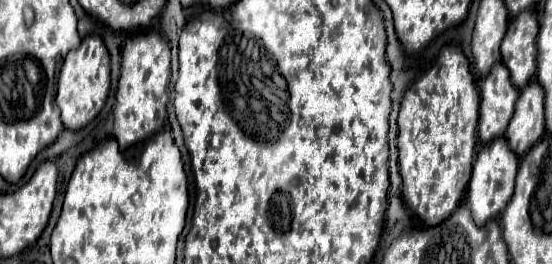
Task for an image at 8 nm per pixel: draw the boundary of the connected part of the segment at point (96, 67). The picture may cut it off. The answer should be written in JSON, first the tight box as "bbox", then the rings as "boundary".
{"bbox":[56,34,110,130],"boundary":[[[96,34],[82,38],[80,46],[68,52],[60,74],[58,74],[58,94],[56,104],[62,112],[62,122],[70,130],[80,130],[92,122],[98,112],[104,108],[106,94],[110,90],[110,54],[104,46],[104,40]]]}

